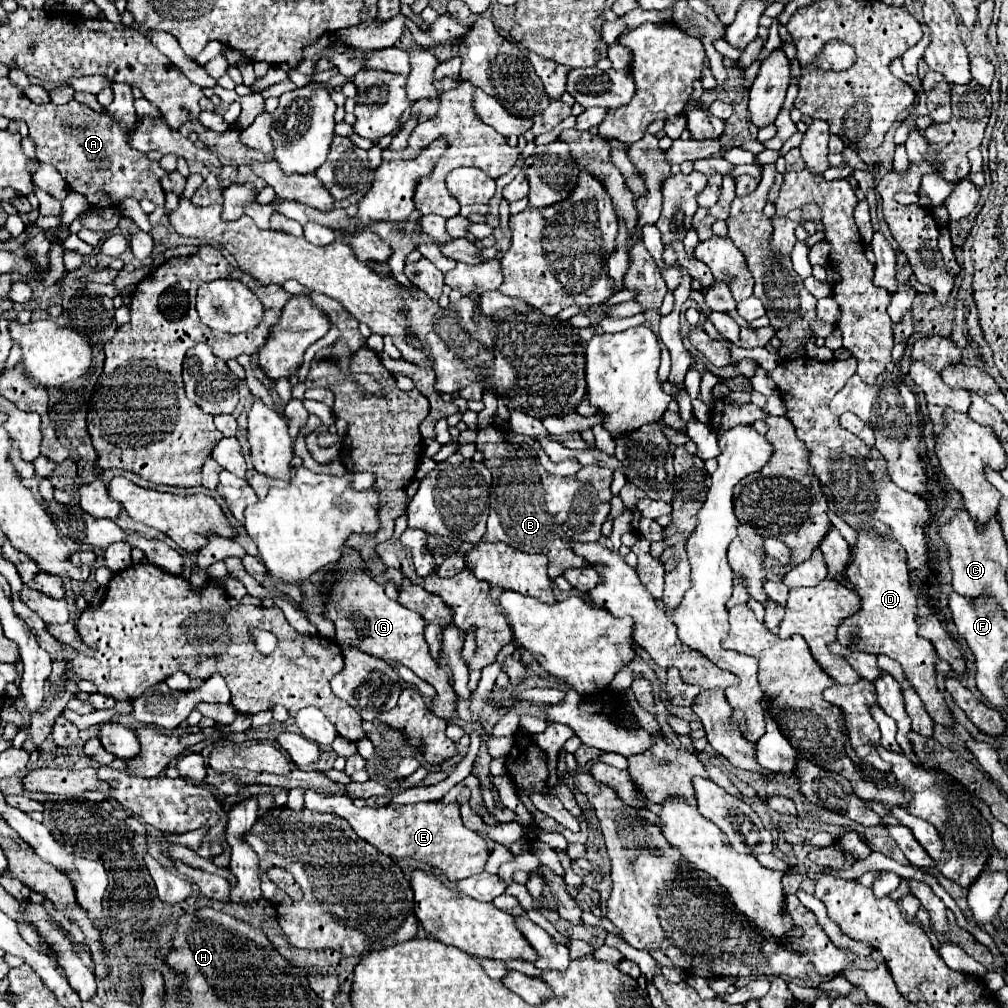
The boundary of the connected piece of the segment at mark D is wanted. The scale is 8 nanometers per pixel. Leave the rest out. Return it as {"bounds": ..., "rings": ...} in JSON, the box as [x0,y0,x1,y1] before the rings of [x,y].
{"bounds":[837,531,955,729],"rings":[[[861,531],[857,545],[851,549],[851,559],[853,561],[847,565],[845,577],[861,597],[861,611],[839,625],[837,641],[849,649],[857,647],[863,653],[883,653],[895,659],[903,667],[905,677],[913,683],[913,689],[919,693],[931,719],[951,729],[955,725],[955,719],[935,683],[937,653],[931,641],[917,635],[917,599],[909,585],[905,549],[901,549],[897,541],[889,541],[875,531]]]}

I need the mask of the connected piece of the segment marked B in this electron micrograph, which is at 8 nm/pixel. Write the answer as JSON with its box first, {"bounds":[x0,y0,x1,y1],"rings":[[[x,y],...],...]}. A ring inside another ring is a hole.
{"bounds":[475,425,611,581],"rings":[[[497,425],[479,429],[475,445],[485,453],[485,465],[493,471],[491,513],[483,541],[501,541],[525,553],[543,553],[549,559],[549,577],[553,581],[555,577],[563,575],[565,569],[593,567],[589,561],[573,553],[571,543],[599,541],[601,525],[611,509],[611,471],[597,465],[587,465],[583,473],[579,473],[579,481],[571,481],[569,477],[555,479],[545,471],[537,459],[537,453],[529,445],[501,441],[501,429]],[[583,489],[587,489],[585,503],[581,503],[581,497],[575,503],[575,497]]]}

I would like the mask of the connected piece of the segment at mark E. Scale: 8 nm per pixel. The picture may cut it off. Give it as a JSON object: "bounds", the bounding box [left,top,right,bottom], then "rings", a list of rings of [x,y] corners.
{"bounds":[305,791,487,881],"rings":[[[307,791],[305,807],[311,811],[333,813],[347,819],[353,831],[371,843],[377,851],[401,861],[405,857],[427,863],[439,869],[449,881],[461,881],[481,873],[487,863],[487,841],[481,833],[467,829],[461,823],[459,803],[413,803],[413,805],[383,805],[383,807],[355,807],[345,795],[319,795]]]}

